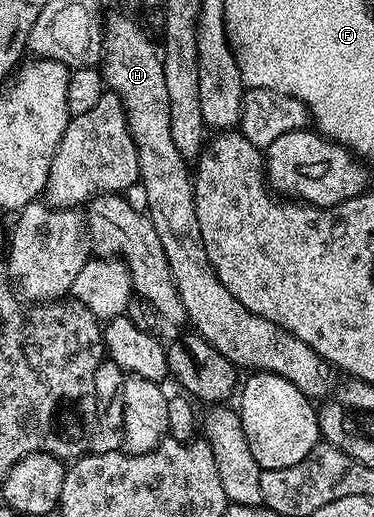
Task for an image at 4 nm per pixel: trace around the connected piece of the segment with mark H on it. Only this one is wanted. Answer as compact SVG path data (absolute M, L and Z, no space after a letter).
M114 16L104 24L104 51L100 61L100 71L105 87L115 92L122 100L126 111L126 121L134 135L134 145L138 155L138 178L140 189L146 195L145 211L150 217L152 226L156 226L156 235L160 237L160 246L164 246L164 254L168 258L168 266L172 270L172 278L176 282L176 290L180 294L180 302L184 302L186 319L189 327L197 335L204 337L213 348L228 362L232 362L239 370L249 370L251 373L271 372L280 378L288 378L304 395L309 396L311 401L318 402L329 397L331 367L322 357L312 350L296 334L276 326L276 322L268 322L268 318L260 318L260 314L252 314L220 282L212 262L208 262L208 250L204 250L204 237L200 235L200 222L196 218L196 206L194 205L194 182L191 169L187 161L182 159L180 150L176 150L172 142L172 130L170 129L170 115L168 114L168 86L164 82L164 66L159 49L142 33L141 28L122 16Z

